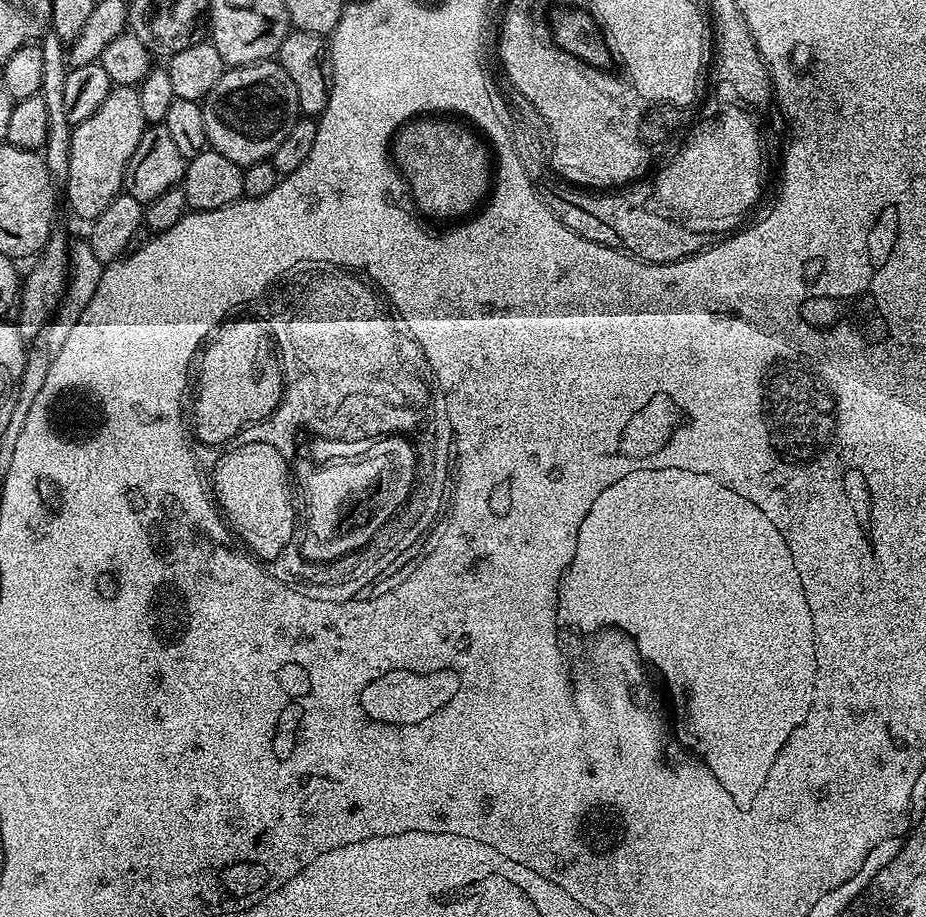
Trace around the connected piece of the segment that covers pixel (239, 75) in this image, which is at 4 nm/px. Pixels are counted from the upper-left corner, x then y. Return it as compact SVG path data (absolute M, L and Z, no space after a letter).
M275 59L229 67L205 94L200 109L211 151L226 154L230 162L241 166L271 158L301 115L298 90Z

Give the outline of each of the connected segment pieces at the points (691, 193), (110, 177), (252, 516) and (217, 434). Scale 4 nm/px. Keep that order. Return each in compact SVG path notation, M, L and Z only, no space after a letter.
M730 107L729 116L720 118L720 124L708 136L692 140L684 156L660 179L664 204L680 212L692 228L739 229L749 219L748 204L756 200L756 192L766 183L766 148L764 152L760 128L751 115L743 107Z
M132 86L113 87L106 102L102 102L102 106L98 106L98 110L90 114L86 122L73 127L66 187L68 204L78 219L85 222L98 219L102 210L106 210L106 206L121 195L128 160L134 154L145 127L140 93Z
M247 440L233 446L229 456L221 458L220 468L216 468L216 492L220 492L224 516L232 516L232 524L240 528L240 536L244 536L260 556L276 556L276 552L284 548L288 532L298 531L296 508L292 505L294 488L290 483L290 464L288 468L287 458L274 445L264 440Z
M225 319L199 353L198 370L204 375L204 388L200 388L200 436L204 436L204 440L224 440L224 436L232 436L232 432L243 433L251 424L266 421L268 408L281 406L276 401L276 392L284 389L285 382L272 333L263 320L248 319L252 320Z

